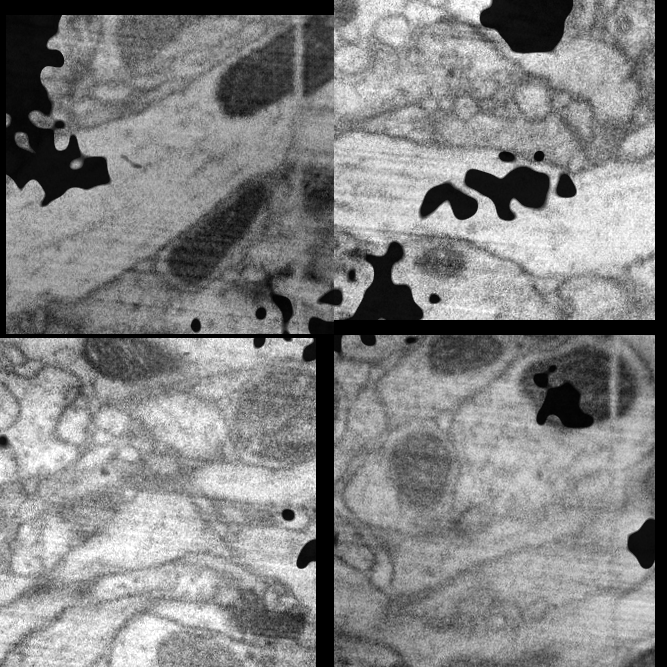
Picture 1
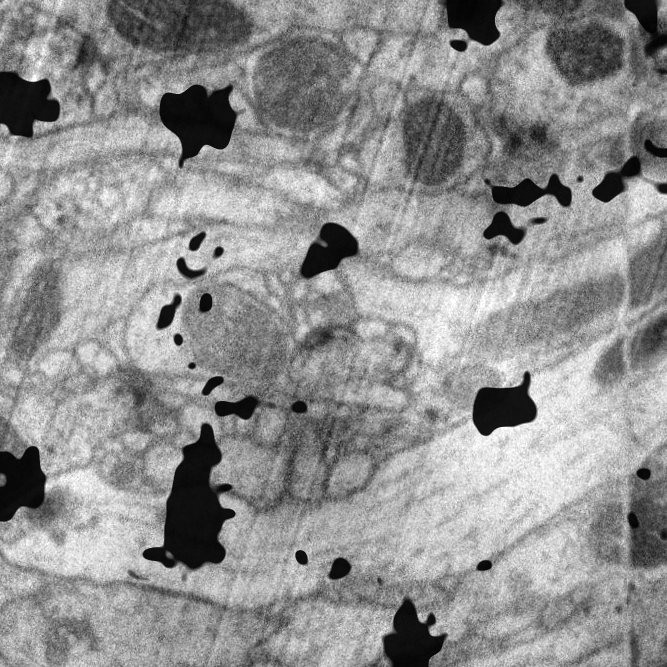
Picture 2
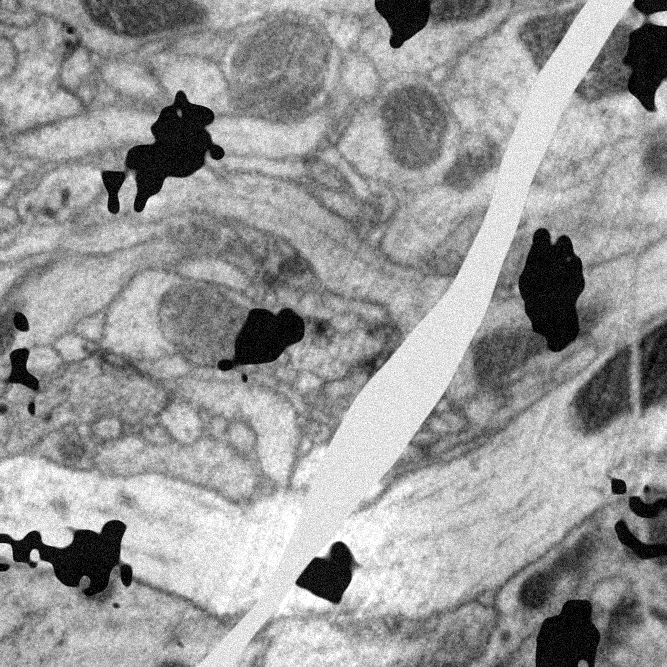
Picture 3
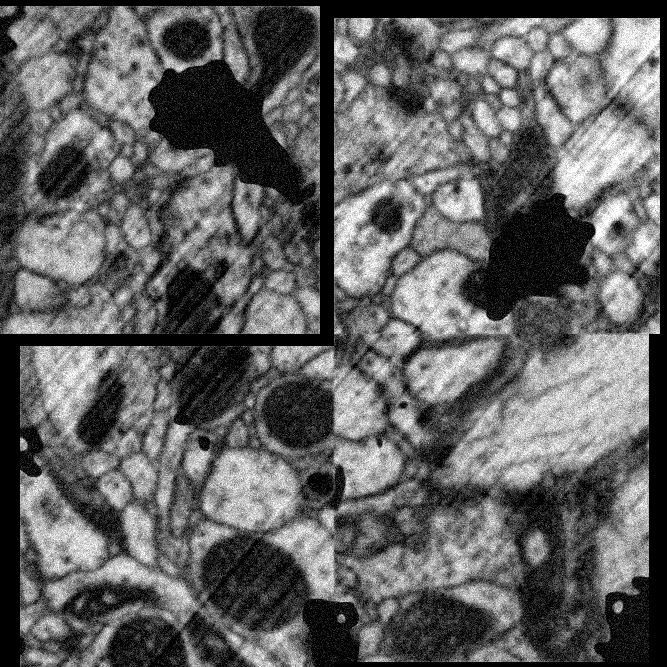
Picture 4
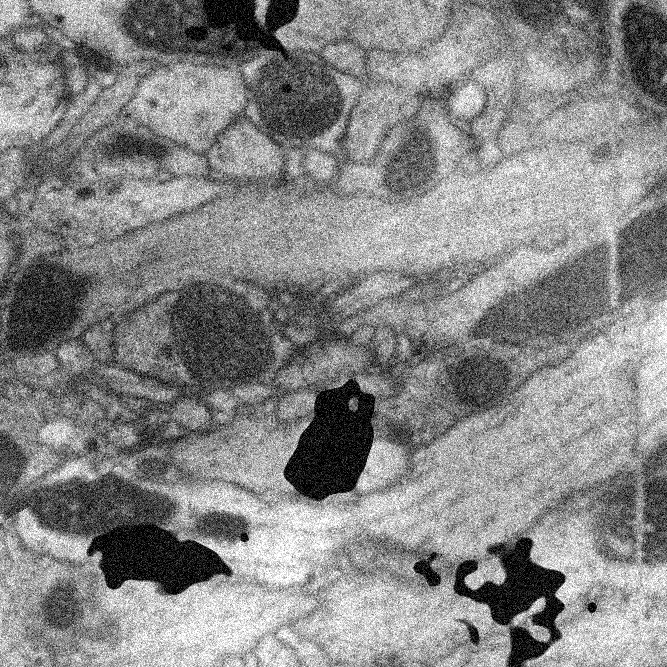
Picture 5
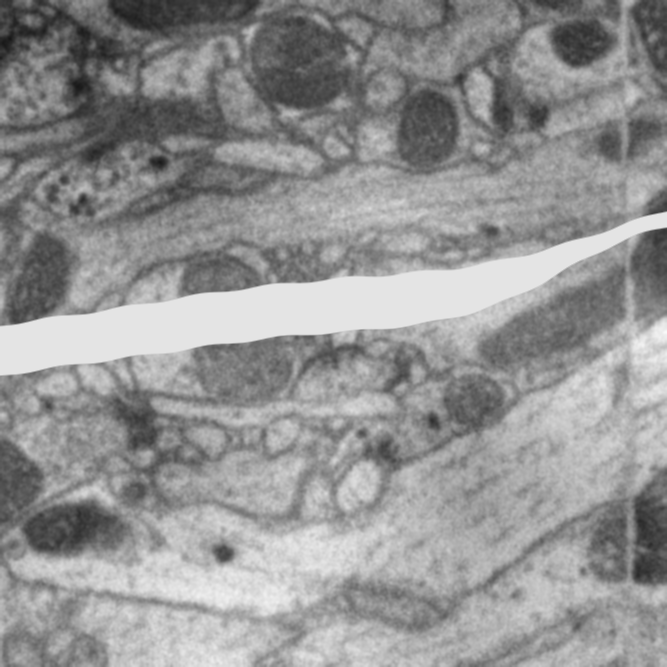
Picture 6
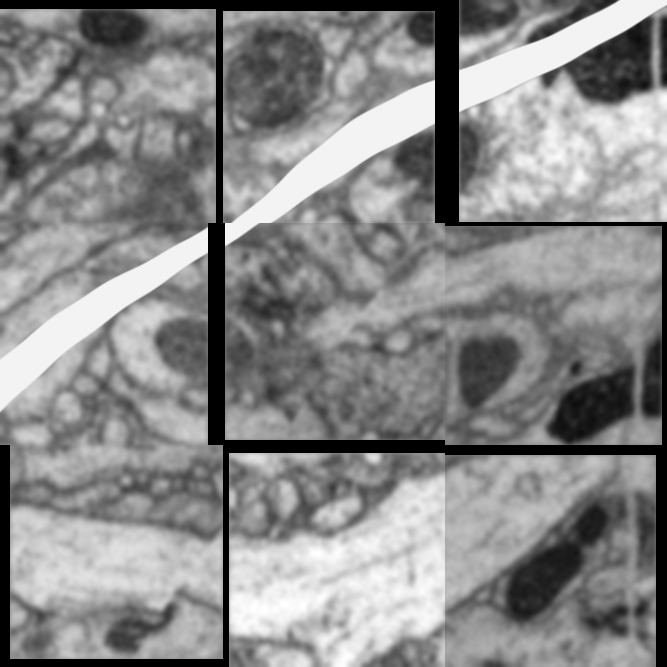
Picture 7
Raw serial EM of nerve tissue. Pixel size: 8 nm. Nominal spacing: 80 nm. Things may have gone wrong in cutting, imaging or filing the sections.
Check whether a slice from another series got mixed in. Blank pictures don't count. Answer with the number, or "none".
4

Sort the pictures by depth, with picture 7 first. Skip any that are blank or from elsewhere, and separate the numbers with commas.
7, 1, 3, 2, 6, 5

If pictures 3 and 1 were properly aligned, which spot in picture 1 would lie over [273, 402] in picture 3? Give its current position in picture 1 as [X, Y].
[616, 68]

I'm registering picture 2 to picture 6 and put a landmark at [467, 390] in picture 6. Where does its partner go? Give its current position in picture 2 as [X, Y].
[464, 376]

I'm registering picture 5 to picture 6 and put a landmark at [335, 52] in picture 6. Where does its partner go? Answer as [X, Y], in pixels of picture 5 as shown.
[327, 78]

